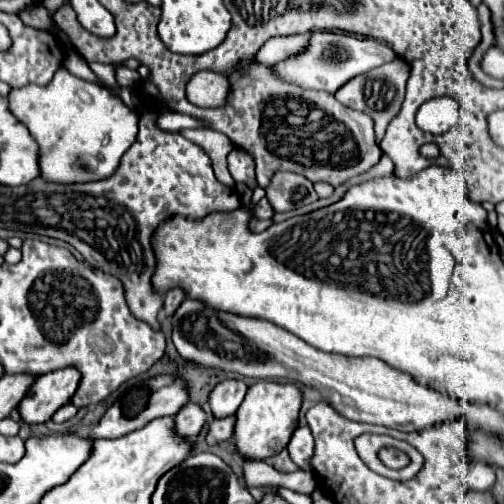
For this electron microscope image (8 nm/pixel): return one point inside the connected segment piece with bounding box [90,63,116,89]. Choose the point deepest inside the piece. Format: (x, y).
(105, 72)

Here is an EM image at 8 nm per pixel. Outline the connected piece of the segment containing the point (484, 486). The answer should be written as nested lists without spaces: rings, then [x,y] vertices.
[[[472,463],[470,471],[464,477],[466,487],[474,491],[488,491],[494,485],[494,481],[496,481],[496,473],[486,463]]]

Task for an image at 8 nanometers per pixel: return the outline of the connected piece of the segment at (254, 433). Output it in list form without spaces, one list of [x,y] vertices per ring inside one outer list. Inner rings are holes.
[[[260,381],[252,385],[236,413],[236,447],[242,459],[262,459],[280,453],[296,429],[300,407],[302,391],[294,383]]]

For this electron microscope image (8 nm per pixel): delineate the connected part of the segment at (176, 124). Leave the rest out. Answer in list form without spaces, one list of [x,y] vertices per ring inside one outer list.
[[[162,113],[158,117],[158,125],[166,131],[180,131],[184,127],[190,127],[190,129],[198,129],[198,127],[208,127],[206,121],[202,119],[196,119],[192,115],[182,115],[182,113]]]

